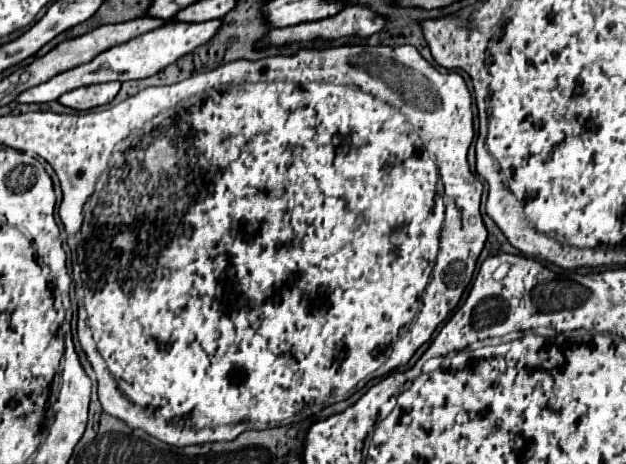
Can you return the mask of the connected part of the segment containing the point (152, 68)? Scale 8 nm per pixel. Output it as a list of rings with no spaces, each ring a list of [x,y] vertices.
[[[209,20],[209,22],[199,22],[199,24],[165,24],[157,30],[151,30],[149,34],[131,38],[129,42],[123,42],[119,46],[113,46],[105,52],[101,52],[99,56],[95,56],[91,62],[81,64],[77,68],[65,70],[61,74],[57,74],[55,78],[47,80],[45,84],[33,86],[25,92],[21,92],[17,96],[17,104],[43,104],[43,102],[51,102],[57,100],[59,94],[71,92],[75,88],[81,86],[91,86],[91,84],[101,84],[101,82],[127,82],[127,80],[141,80],[141,78],[149,78],[153,74],[157,74],[159,70],[163,70],[165,66],[169,66],[171,62],[175,62],[177,58],[181,58],[185,52],[191,52],[193,48],[205,44],[221,26],[221,20]]]

